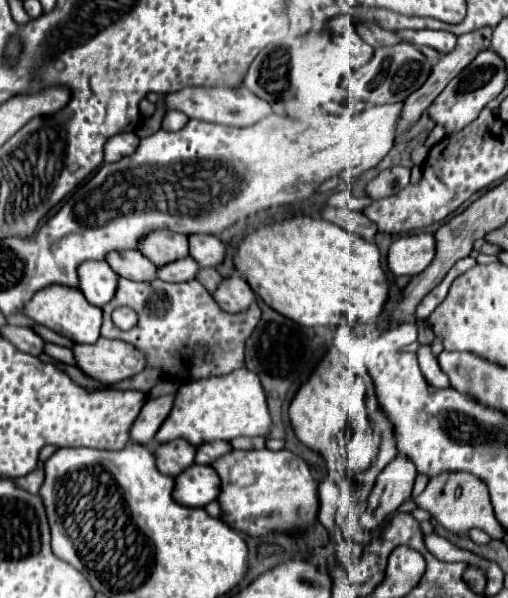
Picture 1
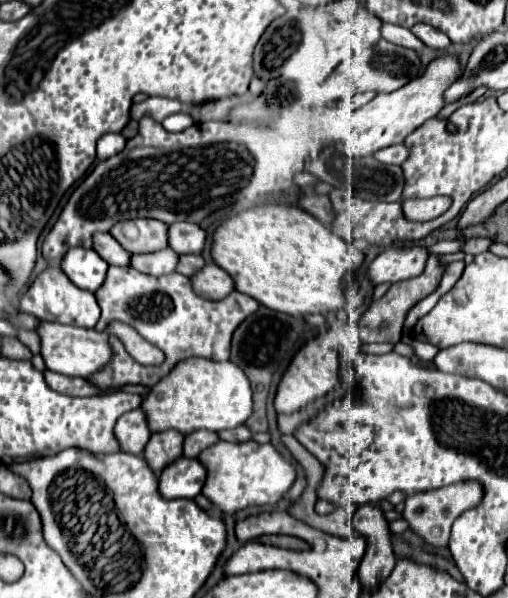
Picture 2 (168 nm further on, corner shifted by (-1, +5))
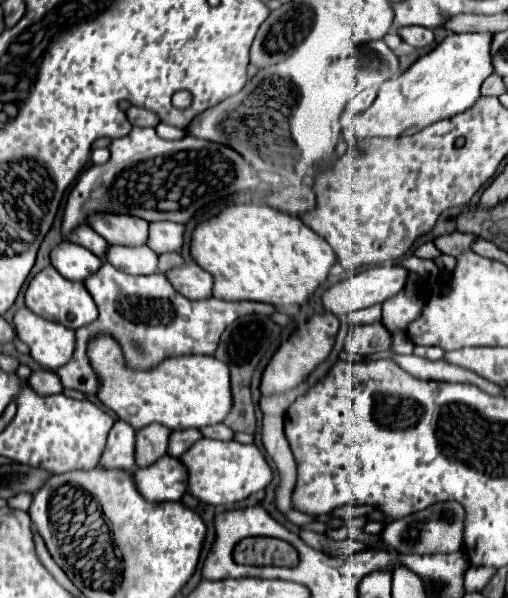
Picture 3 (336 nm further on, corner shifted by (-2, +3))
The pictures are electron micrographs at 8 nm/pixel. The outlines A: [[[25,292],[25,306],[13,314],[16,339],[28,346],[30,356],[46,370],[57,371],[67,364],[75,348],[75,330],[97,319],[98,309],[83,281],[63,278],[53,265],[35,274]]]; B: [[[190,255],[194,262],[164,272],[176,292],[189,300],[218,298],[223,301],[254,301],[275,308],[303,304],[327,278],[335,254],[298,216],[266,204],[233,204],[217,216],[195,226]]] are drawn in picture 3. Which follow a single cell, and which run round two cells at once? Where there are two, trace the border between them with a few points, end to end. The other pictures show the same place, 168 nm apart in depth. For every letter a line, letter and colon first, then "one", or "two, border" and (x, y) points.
A: two, border (25, 307), (46, 319), (62, 323), (74, 330)
B: two, border (193, 262), (212, 277), (212, 296)

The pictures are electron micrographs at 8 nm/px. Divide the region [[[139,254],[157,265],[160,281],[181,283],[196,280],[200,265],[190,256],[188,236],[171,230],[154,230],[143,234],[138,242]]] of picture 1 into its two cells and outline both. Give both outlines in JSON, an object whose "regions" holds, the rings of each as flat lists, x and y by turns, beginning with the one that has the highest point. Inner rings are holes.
{"regions":[[[154,230,143,234,137,250,157,267,190,256,188,236,171,230]],[[188,256,158,267,156,278,159,278,160,281,181,283,196,280,196,275,200,270,200,265,191,256]]]}

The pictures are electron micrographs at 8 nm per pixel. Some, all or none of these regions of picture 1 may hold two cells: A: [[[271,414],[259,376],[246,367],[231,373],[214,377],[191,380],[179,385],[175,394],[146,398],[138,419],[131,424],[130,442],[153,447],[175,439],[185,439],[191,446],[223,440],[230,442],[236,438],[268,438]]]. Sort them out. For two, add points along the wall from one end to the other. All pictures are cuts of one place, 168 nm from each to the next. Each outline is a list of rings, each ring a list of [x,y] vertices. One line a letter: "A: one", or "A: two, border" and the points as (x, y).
A: two, border (175, 394), (170, 410), (155, 433), (153, 438), (154, 444)

